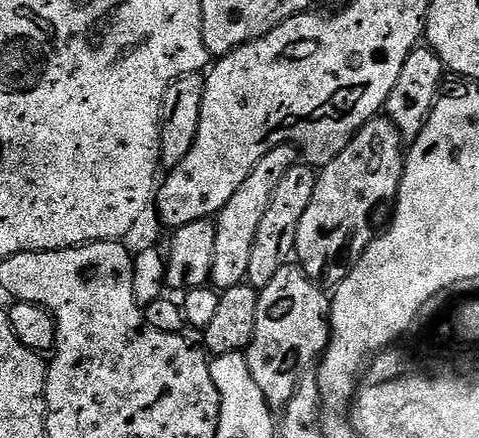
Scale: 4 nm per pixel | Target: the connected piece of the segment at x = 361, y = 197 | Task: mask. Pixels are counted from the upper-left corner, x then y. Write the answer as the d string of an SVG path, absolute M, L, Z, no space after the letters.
M380 115L348 143L333 163L318 170L313 199L309 199L309 207L305 207L305 215L301 215L301 227L297 227L294 252L299 268L304 269L312 281L323 287L340 285L347 278L353 258L367 250L373 240L371 216L375 208L386 197L387 200L394 198L399 192L404 145L399 128Z

